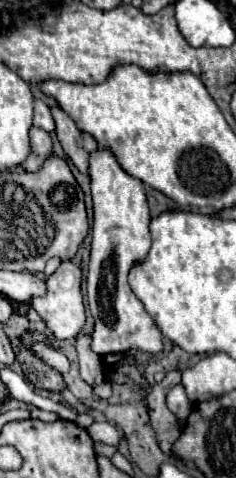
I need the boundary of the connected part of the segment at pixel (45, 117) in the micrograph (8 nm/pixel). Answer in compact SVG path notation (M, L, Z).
M42 99L34 101L34 127L40 127L40 129L44 129L48 133L56 129L52 113L50 113L50 107Z

